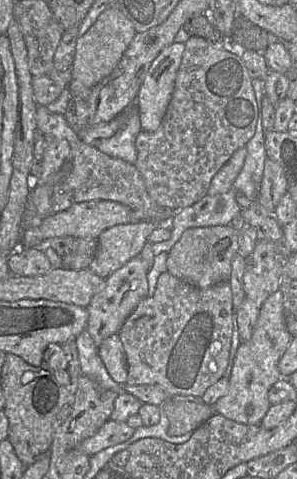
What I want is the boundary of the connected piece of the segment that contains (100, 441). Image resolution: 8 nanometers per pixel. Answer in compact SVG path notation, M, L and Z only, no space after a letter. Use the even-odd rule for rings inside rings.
M110 419L94 436L82 441L79 450L91 457L108 447L127 441L135 430L127 422Z

